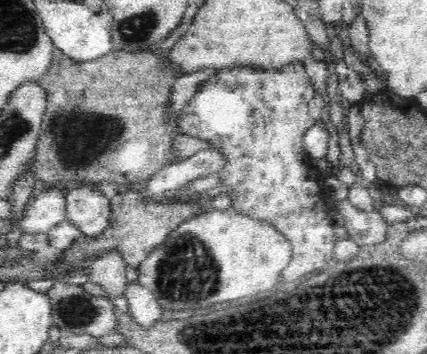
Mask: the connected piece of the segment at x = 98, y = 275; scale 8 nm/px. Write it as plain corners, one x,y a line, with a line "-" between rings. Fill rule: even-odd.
117,248
105,250
93,260
91,281
95,282
110,295
124,295
128,284
126,276
127,260

